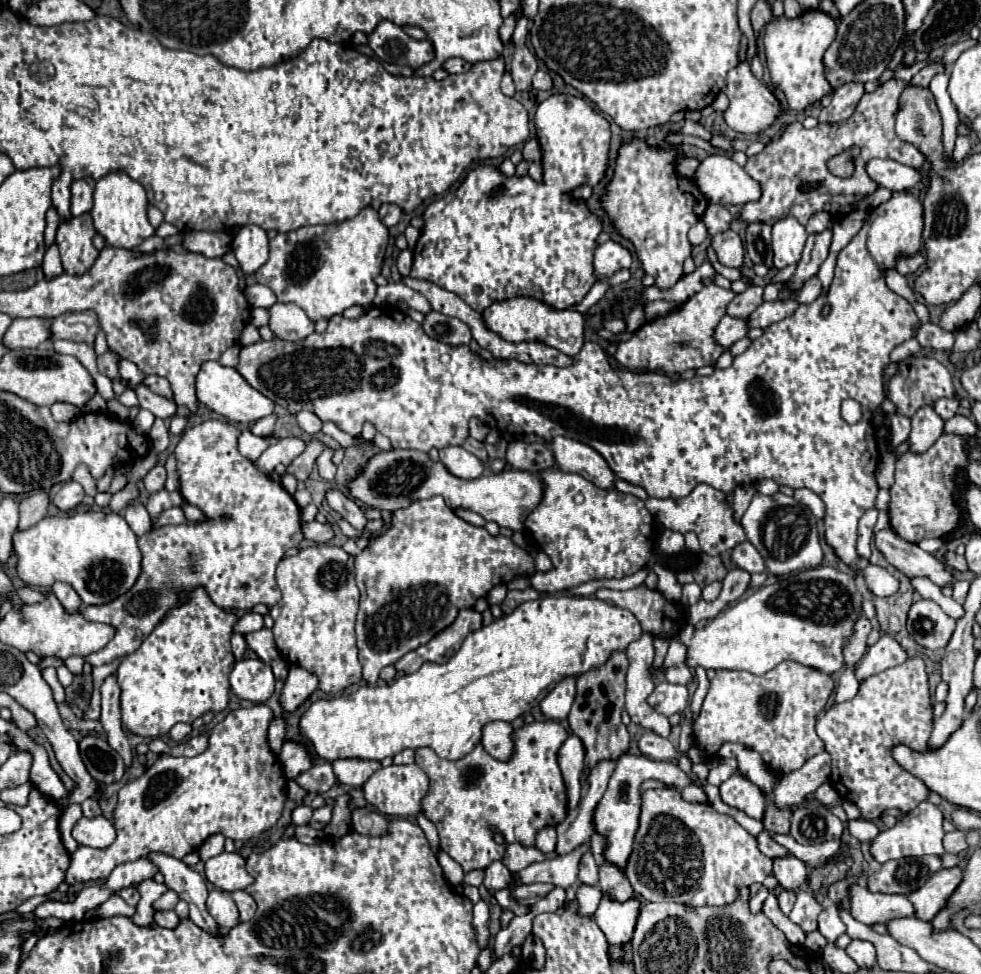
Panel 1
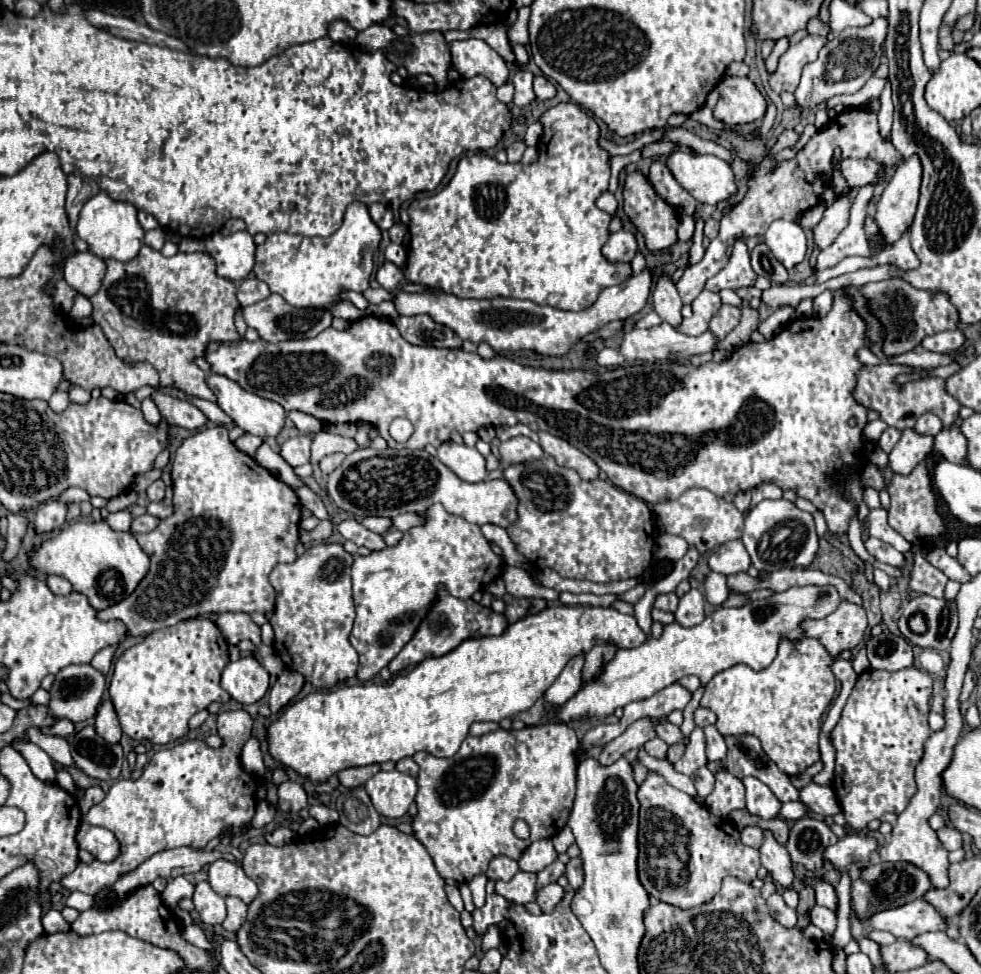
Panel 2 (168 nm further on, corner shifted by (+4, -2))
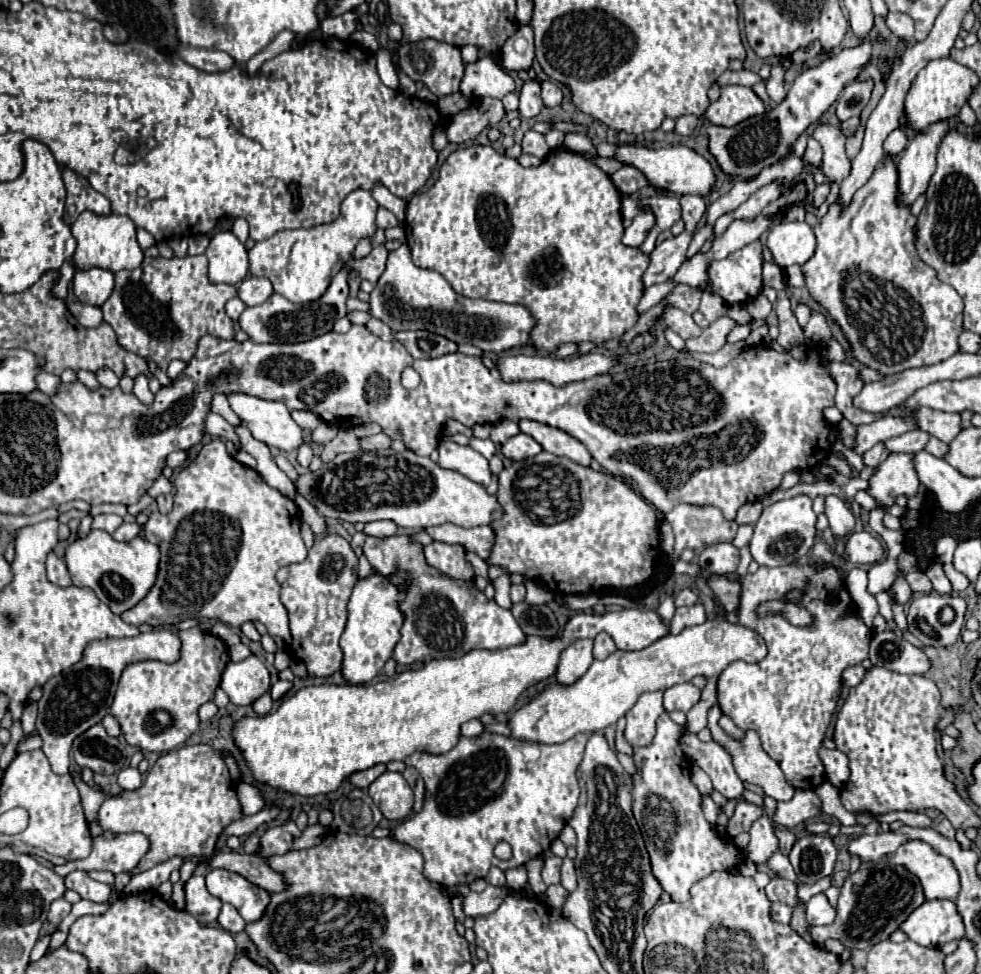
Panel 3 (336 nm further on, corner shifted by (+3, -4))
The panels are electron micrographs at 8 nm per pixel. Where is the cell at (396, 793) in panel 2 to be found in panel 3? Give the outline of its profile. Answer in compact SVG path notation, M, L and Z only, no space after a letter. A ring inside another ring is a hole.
M384 772L370 784L370 798L388 820L404 820L414 804L408 782L398 772Z

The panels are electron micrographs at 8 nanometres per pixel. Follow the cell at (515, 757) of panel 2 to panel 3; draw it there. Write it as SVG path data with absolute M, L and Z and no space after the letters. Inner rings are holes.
M484 732L476 738L460 736L458 744L446 754L434 756L426 752L414 752L406 758L406 766L414 766L426 782L424 808L422 812L414 814L414 818L406 818L402 824L392 828L390 838L418 850L424 858L422 874L440 886L470 884L478 878L484 878L492 866L502 870L522 866L548 850L552 840L558 838L560 830L572 818L580 796L576 770L580 766L586 740L586 734L578 734L568 742L546 746ZM502 840L512 846L512 860L508 862L494 856L494 846Z

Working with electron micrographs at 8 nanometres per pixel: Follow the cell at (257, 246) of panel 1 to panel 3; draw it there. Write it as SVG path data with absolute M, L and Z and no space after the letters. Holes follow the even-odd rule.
M218 232L208 246L208 278L212 284L238 284L248 274L248 252L232 232Z

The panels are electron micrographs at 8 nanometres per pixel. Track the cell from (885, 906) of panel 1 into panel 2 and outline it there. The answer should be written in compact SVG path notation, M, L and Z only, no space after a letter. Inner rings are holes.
M913 900L905 906L871 914L867 918L867 924L875 930L887 930L895 938L903 938L903 940L915 938L917 934L923 932L947 928L947 922L925 900Z

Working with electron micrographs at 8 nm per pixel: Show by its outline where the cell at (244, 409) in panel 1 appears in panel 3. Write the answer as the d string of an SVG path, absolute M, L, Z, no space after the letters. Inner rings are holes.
M230 394L228 402L230 402L230 408L240 416L242 424L252 432L252 436L264 442L266 446L278 448L282 452L290 452L304 444L304 430L292 420L290 410L282 402L266 402L248 394Z

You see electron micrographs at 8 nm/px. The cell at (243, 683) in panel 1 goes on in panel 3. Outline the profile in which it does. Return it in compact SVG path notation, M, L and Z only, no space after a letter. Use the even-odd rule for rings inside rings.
M256 656L242 662L228 662L222 672L220 688L228 694L232 704L248 706L270 690L270 674Z

